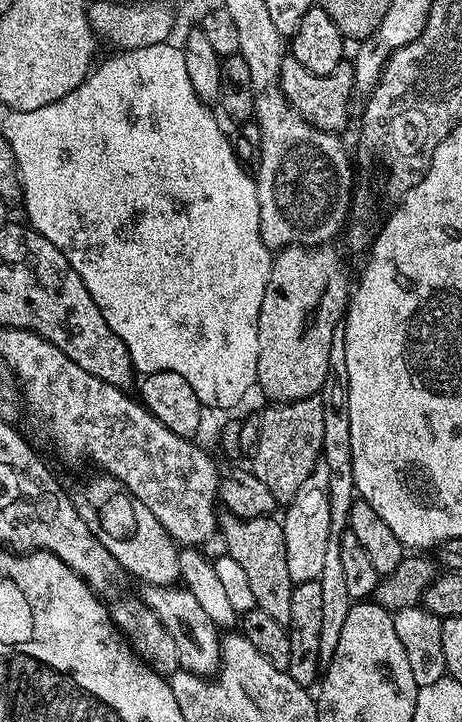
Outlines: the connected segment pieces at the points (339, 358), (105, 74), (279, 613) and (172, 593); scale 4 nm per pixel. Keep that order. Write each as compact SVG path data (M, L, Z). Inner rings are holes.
M337 330L334 342L330 346L330 366L326 374L326 382L319 393L324 411L322 422L322 463L330 470L328 493L330 494L330 542L326 546L322 574L319 582L322 586L322 635L318 637L318 650L321 661L326 662L334 654L338 646L338 638L342 634L342 625L346 622L346 614L350 614L353 600L346 587L344 572L342 571L342 556L340 550L340 536L348 531L350 506L358 498L356 483L354 482L354 466L352 465L352 451L350 450L350 418L348 417L348 375L346 374L346 342L343 331Z
M165 42L154 46L142 46L138 50L130 50L129 52L120 50L112 55L116 56L110 57L109 60L102 61L103 59L101 59L89 72L88 77L70 94L58 98L58 102L50 102L50 106L38 106L38 110L22 110L21 112L8 110L3 113L5 116L2 135L6 138L6 142L14 154L16 169L20 171L20 191L22 193L22 201L24 200L24 208L28 211L27 223L35 228L38 234L50 238L50 242L54 242L54 246L58 246L58 250L62 250L62 254L66 254L70 266L74 266L74 270L78 270L82 282L86 284L86 290L90 290L90 298L94 298L98 310L102 310L102 318L106 318L106 326L110 326L110 330L114 330L114 334L118 334L118 338L122 338L122 342L126 342L126 350L132 359L132 367L137 373L173 372L174 374L182 374L182 378L186 378L186 382L190 382L191 388L194 389L194 394L198 394L201 405L205 409L232 408L235 404L242 403L244 395L251 388L254 388L256 384L256 371L258 370L258 310L262 310L262 294L266 294L266 282L272 273L272 261L274 259L273 253L266 246L266 242L262 242L256 181L250 175L249 169L247 172L240 165L240 160L236 157L236 152L232 149L232 144L228 141L227 134L220 129L220 124L216 121L217 113L215 111L212 113L208 109L211 107L205 101L200 100L198 94L194 94L194 86L190 86L190 77L188 71L186 71L186 58L184 57L183 47L176 45L175 48L172 42Z
M224 510L218 516L218 531L226 534L228 556L234 558L234 562L239 562L247 575L256 607L266 610L270 618L286 626L290 622L290 594L294 585L290 569L286 566L284 526L279 519L272 519L276 518L267 515L243 520L233 512Z
M148 586L143 589L142 599L148 605L148 609L155 613L156 617L170 630L170 638L178 646L181 669L189 672L197 672L199 676L211 677L220 667L220 641L221 633L216 624L210 622L210 617L203 612L202 606L183 586L169 586L157 588Z

